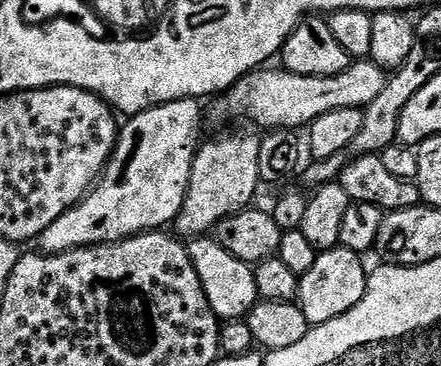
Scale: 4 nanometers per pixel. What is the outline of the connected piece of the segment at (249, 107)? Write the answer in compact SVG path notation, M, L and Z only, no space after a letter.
M368 58L358 59L356 62L350 63L347 70L343 70L343 74L335 74L334 76L300 76L299 74L291 74L285 71L284 67L265 66L260 70L248 72L242 80L235 81L228 92L218 95L212 101L213 116L217 120L233 120L236 116L246 116L249 120L254 120L259 127L265 128L261 130L272 130L274 128L288 128L290 130L300 129L307 126L315 118L319 118L319 114L327 114L333 108L364 108L371 102L375 102L375 97L383 90L387 79L386 69L380 68L378 64L373 63Z

